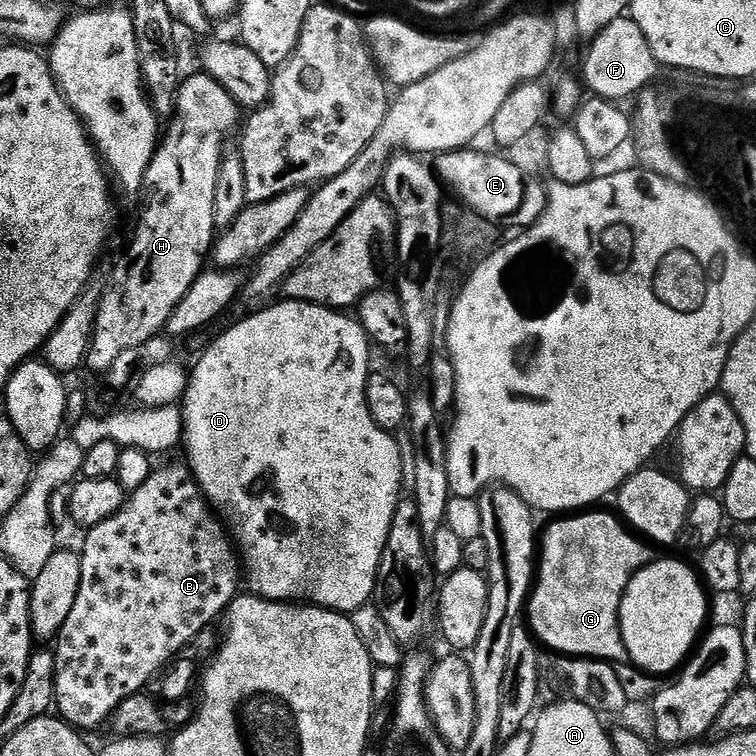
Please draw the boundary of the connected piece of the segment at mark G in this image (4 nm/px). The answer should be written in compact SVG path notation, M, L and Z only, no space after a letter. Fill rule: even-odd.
M600 510L557 519L557 524L545 532L543 529L538 575L526 604L526 620L543 647L545 644L556 652L564 652L560 654L565 657L624 662L628 651L620 629L620 603L629 582L652 563L654 553L619 519L596 511Z

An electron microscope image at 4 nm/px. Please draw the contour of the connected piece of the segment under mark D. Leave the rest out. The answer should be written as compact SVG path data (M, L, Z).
M284 300L279 303L274 305L273 308L264 308L261 312L256 312L253 316L246 317L241 324L236 324L229 332L222 333L205 350L204 357L197 362L196 368L194 364L188 377L188 389L185 390L182 397L182 449L184 448L185 454L188 455L186 457L186 463L191 468L196 483L204 491L204 499L208 501L209 505L215 506L218 509L219 515L222 517L223 523L226 525L235 547L238 549L238 556L242 561L242 572L246 577L247 587L249 584L252 587L249 589L255 595L265 600L307 602L309 605L317 608L326 608L330 612L351 614L356 612L360 607L367 605L373 599L376 590L376 575L378 574L380 559L382 558L382 550L386 546L386 538L390 534L390 522L394 518L396 504L402 498L402 492L400 492L400 488L404 484L402 478L402 458L398 454L395 435L382 431L374 422L374 418L370 418L370 410L366 406L366 382L370 375L370 367L368 368L368 348L370 349L370 341L363 324L360 323L359 319L352 317L351 320L348 317L351 315L345 314L343 311L334 308L324 308L320 304L303 304L297 300Z

